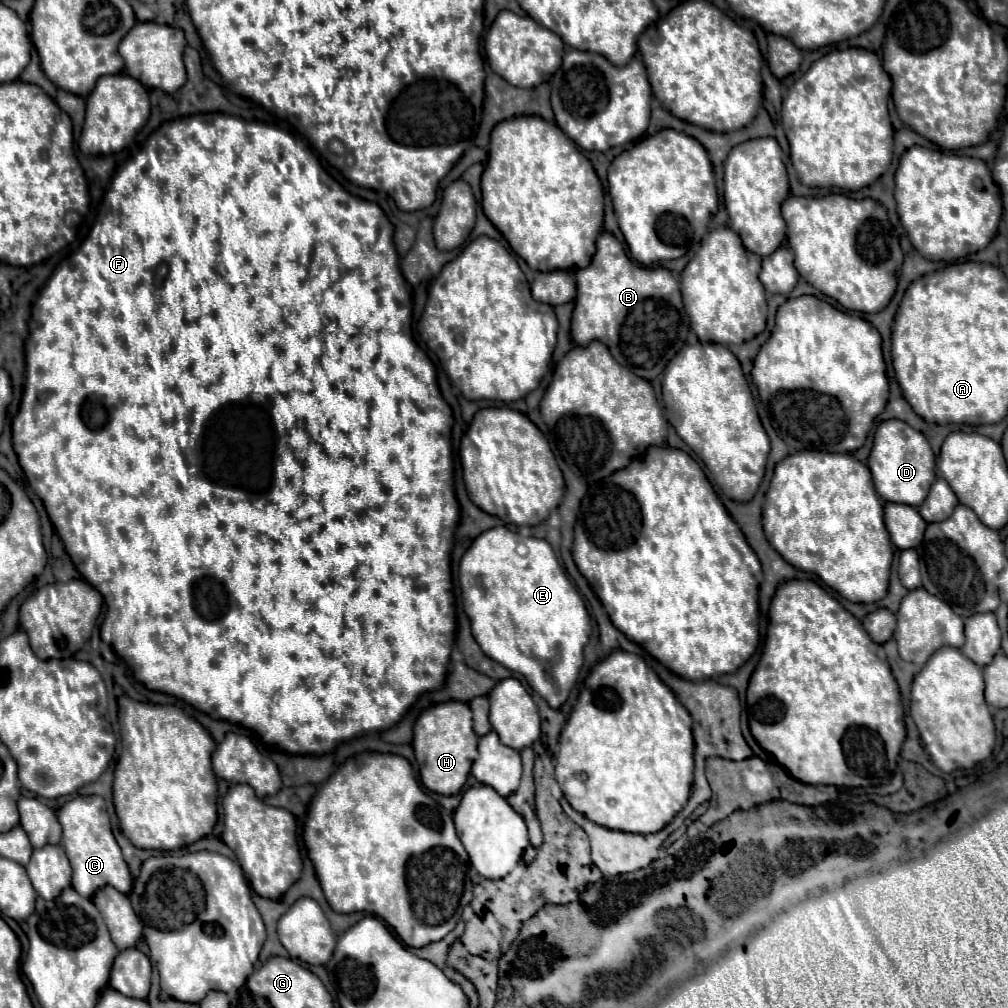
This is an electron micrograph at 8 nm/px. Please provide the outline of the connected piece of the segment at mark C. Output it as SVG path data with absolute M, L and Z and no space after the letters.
M98 795L74 797L58 811L58 821L62 825L62 845L72 863L72 887L86 899L92 899L94 893L106 885L116 887L120 893L128 895L132 891L132 875L122 857L122 851L112 835L110 817L106 813L106 803Z

